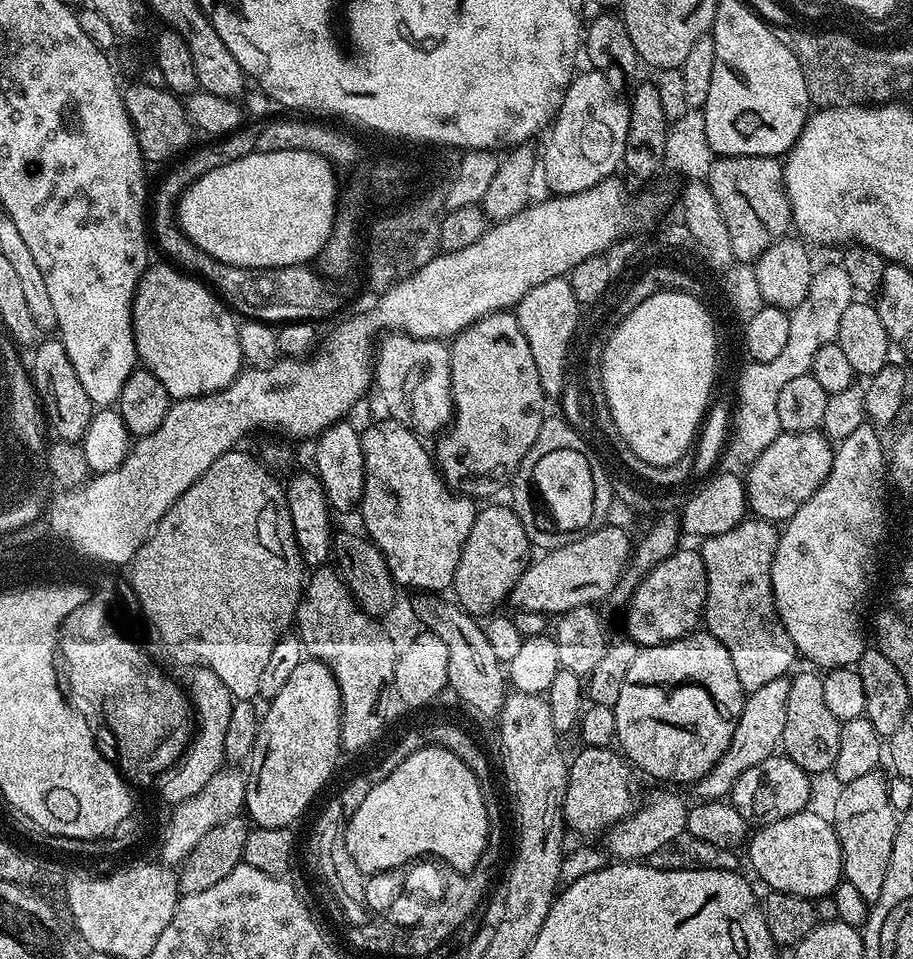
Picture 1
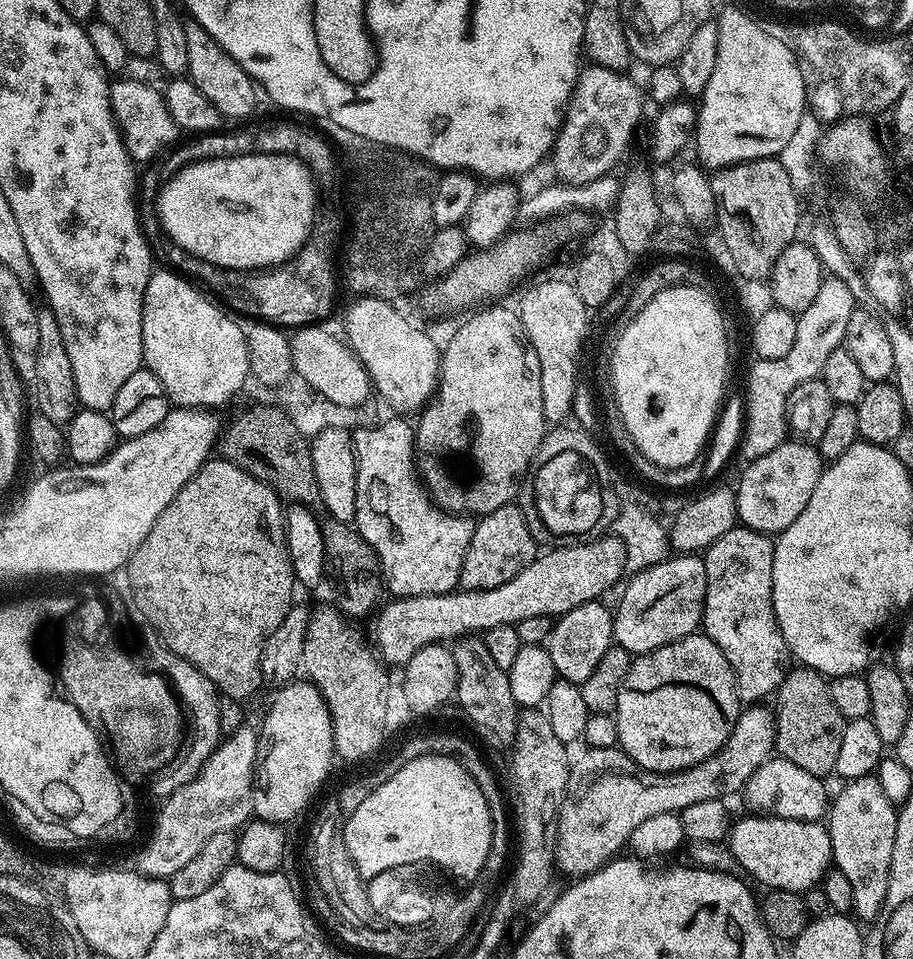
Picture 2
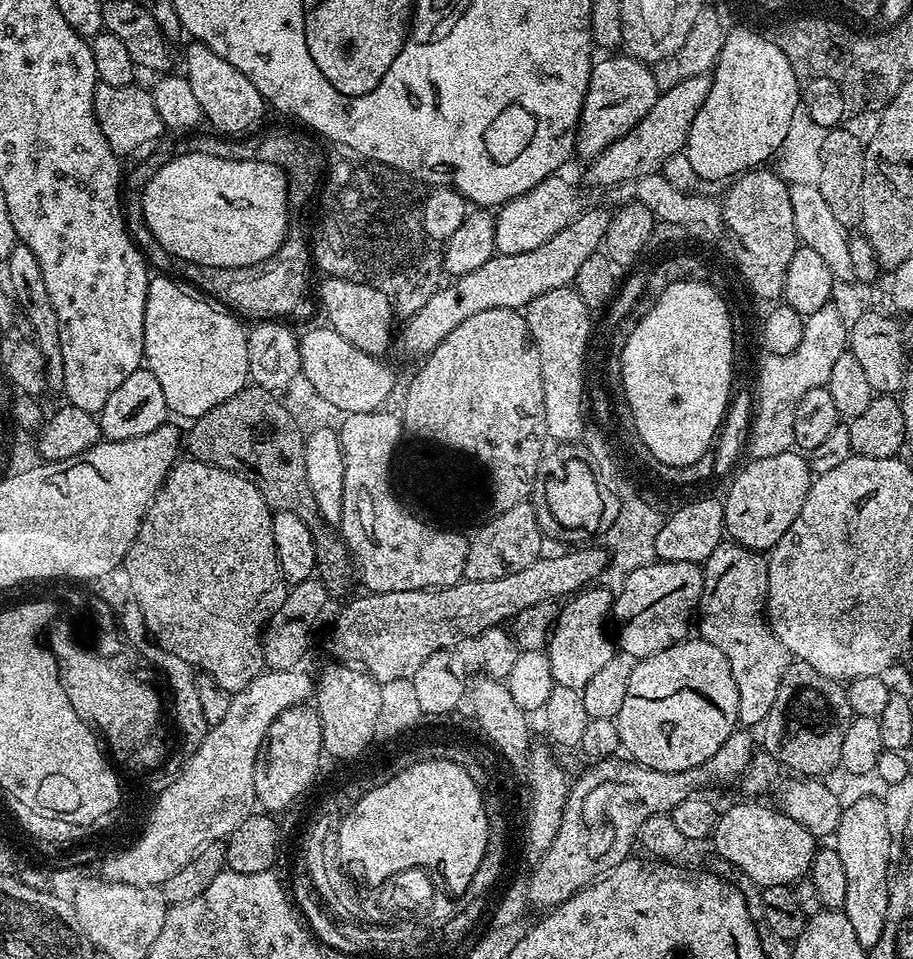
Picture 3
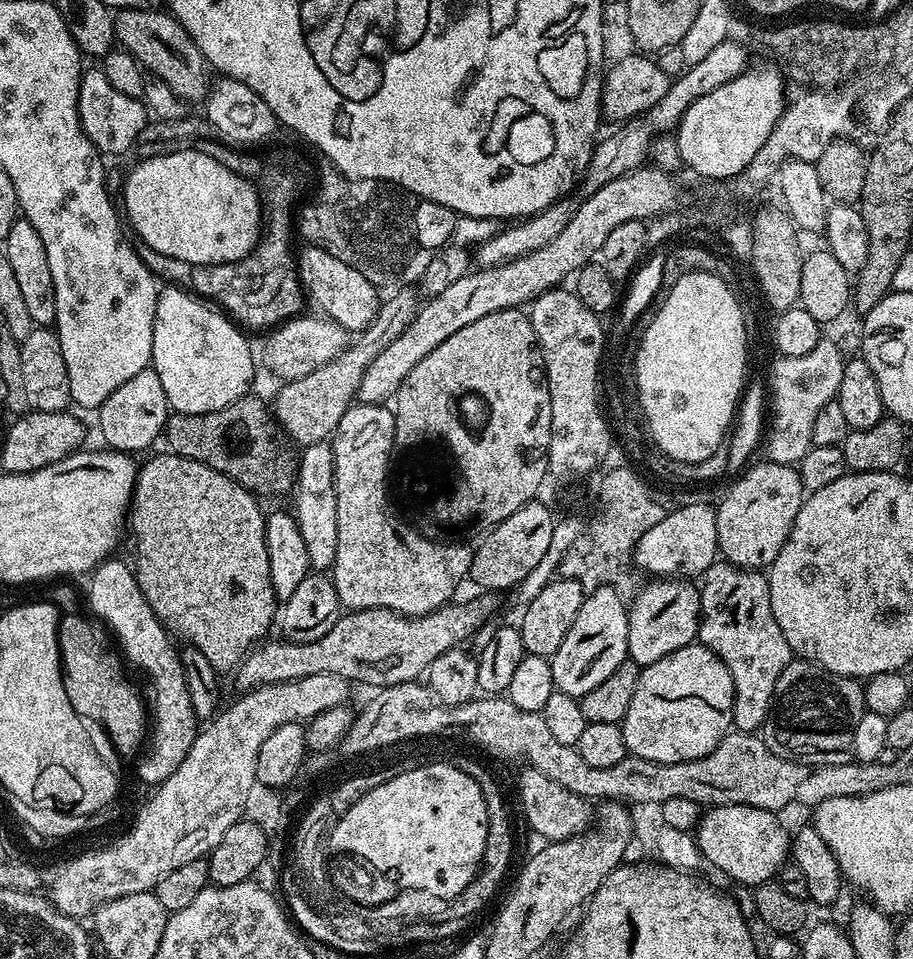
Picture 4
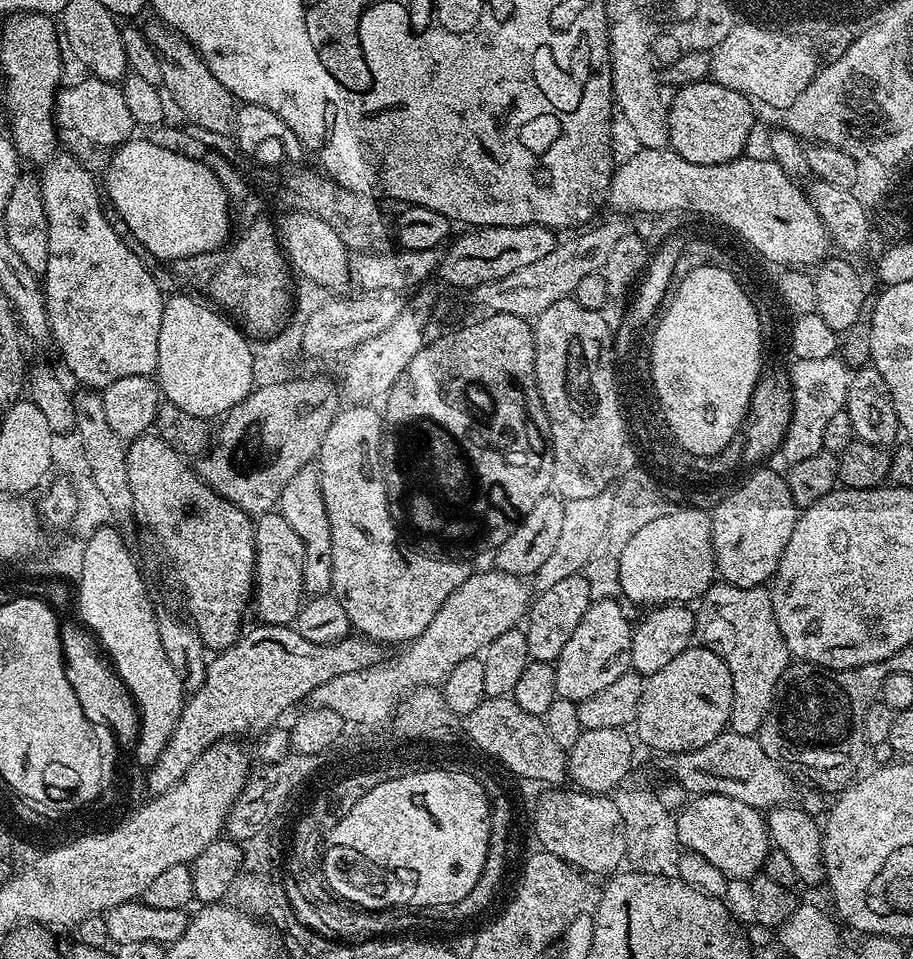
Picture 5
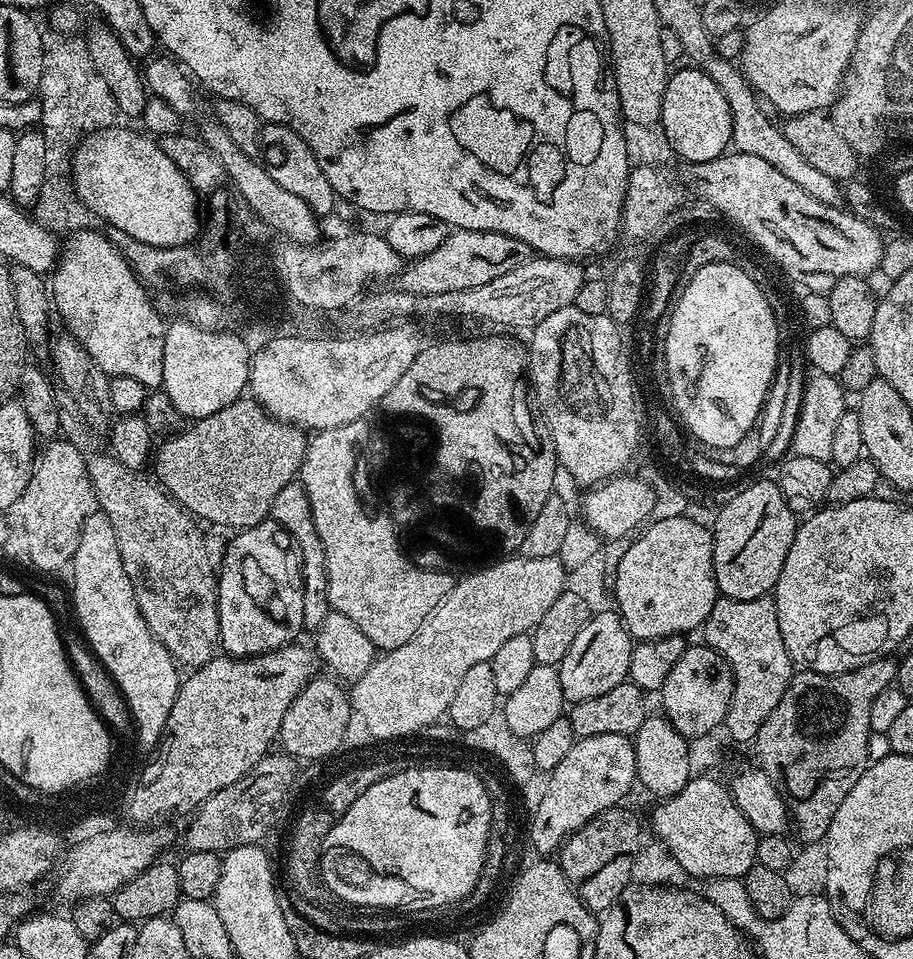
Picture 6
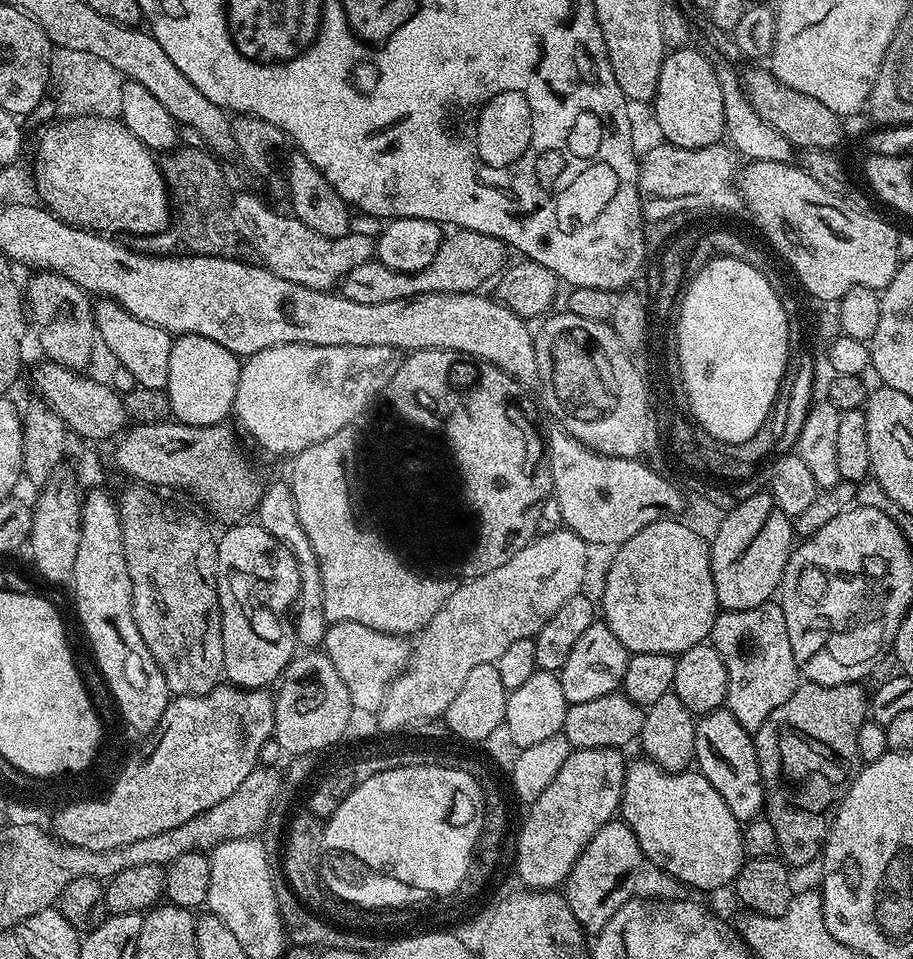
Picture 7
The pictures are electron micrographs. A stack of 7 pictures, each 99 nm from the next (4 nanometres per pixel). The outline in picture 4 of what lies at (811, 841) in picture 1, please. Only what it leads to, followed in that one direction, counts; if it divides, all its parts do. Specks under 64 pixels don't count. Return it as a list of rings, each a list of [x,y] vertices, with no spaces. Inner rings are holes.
[[[744,804],[709,807],[694,829],[700,855],[740,886],[769,883],[790,856],[790,832],[780,825],[775,811]]]

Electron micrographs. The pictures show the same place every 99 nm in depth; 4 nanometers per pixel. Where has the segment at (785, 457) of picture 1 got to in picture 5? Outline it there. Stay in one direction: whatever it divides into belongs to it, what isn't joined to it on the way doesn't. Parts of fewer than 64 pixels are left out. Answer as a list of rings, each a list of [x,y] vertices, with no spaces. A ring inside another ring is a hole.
[[[779,471],[773,476],[756,476],[748,488],[739,488],[728,504],[720,504],[712,518],[712,549],[716,555],[716,570],[725,584],[758,588],[767,585],[778,570],[782,550],[794,534],[798,509],[790,494],[787,479]]]

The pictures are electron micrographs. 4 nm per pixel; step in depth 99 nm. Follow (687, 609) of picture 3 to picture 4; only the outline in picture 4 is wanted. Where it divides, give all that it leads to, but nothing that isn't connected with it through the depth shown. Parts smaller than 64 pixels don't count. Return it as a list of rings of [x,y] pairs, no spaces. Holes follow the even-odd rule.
[[[656,578],[651,582],[628,608],[628,654],[641,666],[682,650],[697,639],[700,630],[700,589],[691,579]]]

